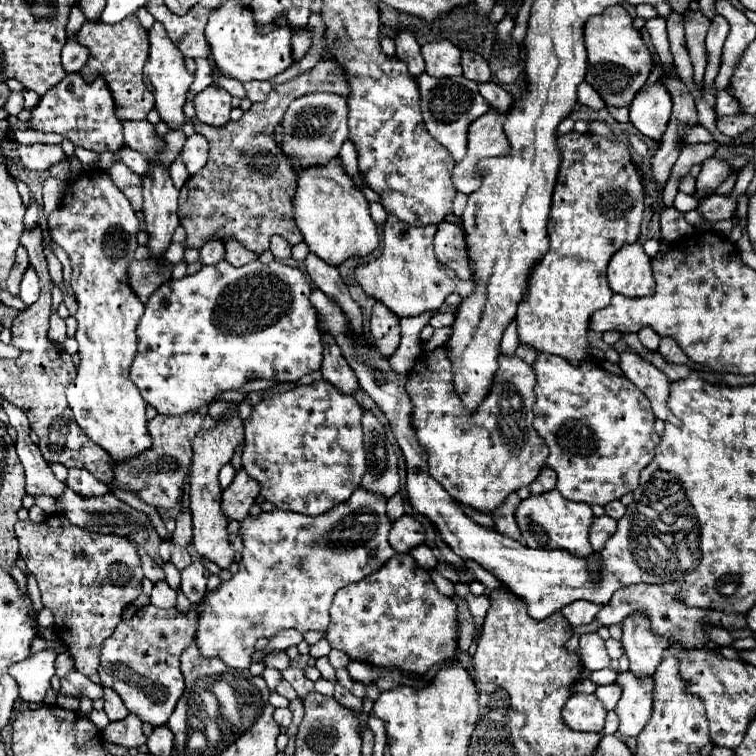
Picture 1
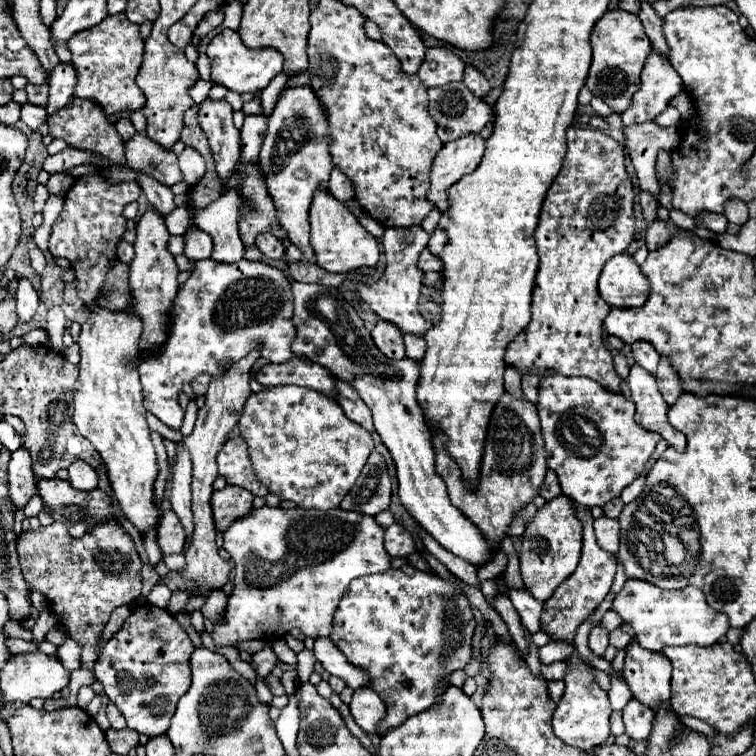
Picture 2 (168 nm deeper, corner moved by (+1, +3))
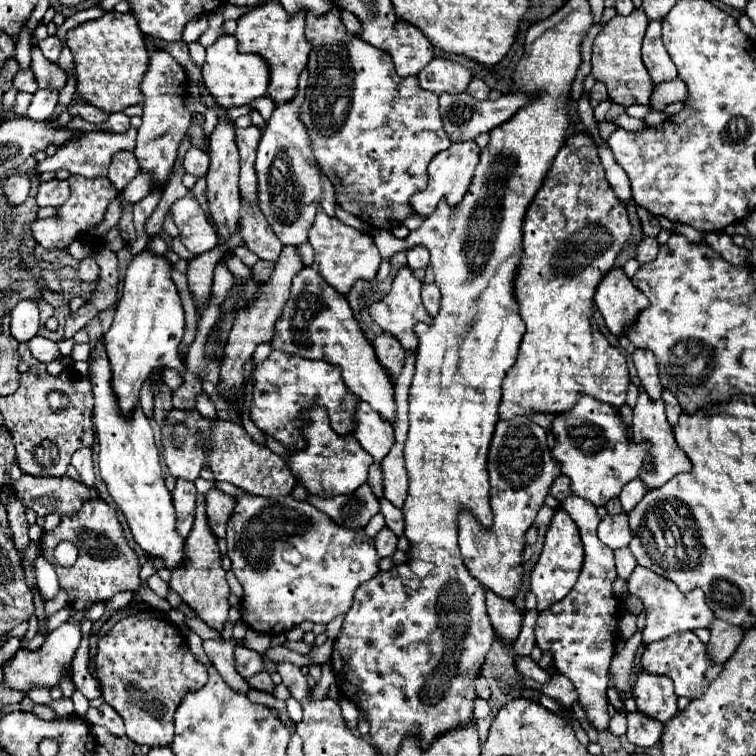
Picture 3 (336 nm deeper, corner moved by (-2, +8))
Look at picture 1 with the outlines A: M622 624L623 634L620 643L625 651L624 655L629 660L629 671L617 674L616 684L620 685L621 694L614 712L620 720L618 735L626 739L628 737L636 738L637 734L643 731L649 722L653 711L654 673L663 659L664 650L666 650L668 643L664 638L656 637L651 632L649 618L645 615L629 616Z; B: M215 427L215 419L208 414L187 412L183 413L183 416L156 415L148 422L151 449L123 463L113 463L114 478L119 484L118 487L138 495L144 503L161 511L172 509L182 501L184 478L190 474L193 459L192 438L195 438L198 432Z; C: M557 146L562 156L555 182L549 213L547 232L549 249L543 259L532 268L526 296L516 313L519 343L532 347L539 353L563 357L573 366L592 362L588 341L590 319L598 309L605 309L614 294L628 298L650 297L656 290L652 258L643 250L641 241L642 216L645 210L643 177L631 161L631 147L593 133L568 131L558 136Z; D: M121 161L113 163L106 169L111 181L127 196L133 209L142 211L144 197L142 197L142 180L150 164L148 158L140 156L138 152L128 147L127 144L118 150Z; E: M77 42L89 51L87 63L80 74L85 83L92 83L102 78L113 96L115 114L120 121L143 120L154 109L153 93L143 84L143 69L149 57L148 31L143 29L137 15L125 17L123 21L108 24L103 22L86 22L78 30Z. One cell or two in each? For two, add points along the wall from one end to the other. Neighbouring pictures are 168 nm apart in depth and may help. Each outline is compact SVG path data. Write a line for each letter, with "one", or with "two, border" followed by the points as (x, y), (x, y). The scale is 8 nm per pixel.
A: two, border (629, 671), (638, 677), (649, 676), (652, 679)
B: one
C: two, border (640, 239), (624, 244), (608, 261), (605, 276), (606, 282), (613, 294)
D: two, border (120, 161), (131, 170), (141, 180)
E: one

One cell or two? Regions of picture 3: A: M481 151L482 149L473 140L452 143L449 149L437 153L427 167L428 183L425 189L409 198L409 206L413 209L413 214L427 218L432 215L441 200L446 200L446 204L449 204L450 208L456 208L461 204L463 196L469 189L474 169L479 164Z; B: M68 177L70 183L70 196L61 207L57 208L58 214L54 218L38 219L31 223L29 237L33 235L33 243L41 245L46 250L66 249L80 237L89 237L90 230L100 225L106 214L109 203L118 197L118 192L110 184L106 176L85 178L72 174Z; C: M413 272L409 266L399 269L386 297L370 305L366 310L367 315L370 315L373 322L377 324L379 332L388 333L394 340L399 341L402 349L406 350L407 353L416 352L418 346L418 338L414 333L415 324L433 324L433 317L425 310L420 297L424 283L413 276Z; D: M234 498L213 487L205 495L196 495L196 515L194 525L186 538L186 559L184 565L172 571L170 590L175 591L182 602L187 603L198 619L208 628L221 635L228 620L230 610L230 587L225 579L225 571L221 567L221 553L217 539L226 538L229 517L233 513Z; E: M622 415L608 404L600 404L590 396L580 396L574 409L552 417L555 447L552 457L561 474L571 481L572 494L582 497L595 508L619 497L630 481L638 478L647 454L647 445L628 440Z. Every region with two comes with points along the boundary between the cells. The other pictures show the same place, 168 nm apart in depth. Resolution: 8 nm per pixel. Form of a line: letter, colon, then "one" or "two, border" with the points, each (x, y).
A: one
B: one
C: one
D: two, border (204, 495), (205, 520), (208, 523), (209, 531), (216, 539)
E: one

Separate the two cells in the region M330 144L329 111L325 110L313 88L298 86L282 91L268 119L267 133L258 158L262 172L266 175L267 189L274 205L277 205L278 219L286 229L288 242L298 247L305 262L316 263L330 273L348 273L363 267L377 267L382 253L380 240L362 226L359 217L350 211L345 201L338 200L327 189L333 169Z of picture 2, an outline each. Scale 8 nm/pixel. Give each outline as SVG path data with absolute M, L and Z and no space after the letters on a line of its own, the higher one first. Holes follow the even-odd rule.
M298 86L282 91L268 119L258 161L265 172L267 189L277 205L278 219L286 229L288 242L298 247L305 262L316 262L316 252L310 245L308 212L316 189L327 189L333 169L330 144L329 111L325 110L313 88Z
M317 188L308 212L310 245L316 252L316 265L330 273L348 273L363 267L377 267L381 257L380 240L374 238L350 211L345 201L338 200L329 189Z

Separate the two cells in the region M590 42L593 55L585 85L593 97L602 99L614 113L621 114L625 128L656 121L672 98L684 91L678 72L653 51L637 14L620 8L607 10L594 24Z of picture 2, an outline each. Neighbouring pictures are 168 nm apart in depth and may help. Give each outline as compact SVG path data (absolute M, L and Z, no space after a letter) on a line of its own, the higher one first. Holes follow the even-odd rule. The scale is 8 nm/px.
M620 8L607 10L597 20L590 34L590 42L593 55L585 85L593 97L602 99L614 113L622 114L640 87L642 70L653 51L651 42L638 15Z
M651 51L641 73L640 87L631 99L631 104L621 114L623 126L641 125L656 121L674 96L684 91L682 78L669 61Z

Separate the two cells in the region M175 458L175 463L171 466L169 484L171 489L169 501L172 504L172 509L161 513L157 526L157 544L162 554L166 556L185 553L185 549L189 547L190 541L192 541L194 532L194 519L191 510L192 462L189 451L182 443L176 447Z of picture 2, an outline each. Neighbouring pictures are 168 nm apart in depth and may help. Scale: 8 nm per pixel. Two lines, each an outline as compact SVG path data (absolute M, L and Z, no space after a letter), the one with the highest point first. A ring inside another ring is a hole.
M182 443L176 447L175 458L175 463L171 466L169 501L172 504L171 510L178 516L186 535L185 547L188 548L194 532L194 519L191 510L192 462L189 451Z
M174 511L161 513L157 526L157 544L166 556L185 553L186 535Z

